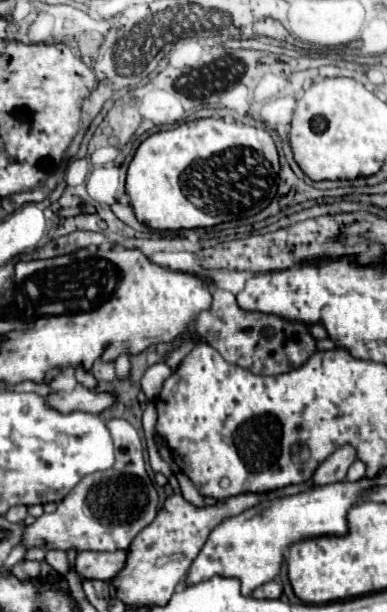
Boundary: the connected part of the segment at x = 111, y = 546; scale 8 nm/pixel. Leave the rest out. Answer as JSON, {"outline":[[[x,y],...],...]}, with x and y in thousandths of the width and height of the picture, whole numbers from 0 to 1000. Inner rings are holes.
{"outline":[[[289,683],[274,690],[295,729],[300,729],[300,758],[284,768],[227,775],[207,784],[207,791],[150,824],[140,840],[109,840],[93,846],[83,859],[62,863],[62,892],[109,895],[109,899],[320,899],[336,892],[341,879],[372,866],[372,859],[393,856],[408,840],[408,804],[393,784],[382,781],[367,725],[351,699],[310,683]]]}

